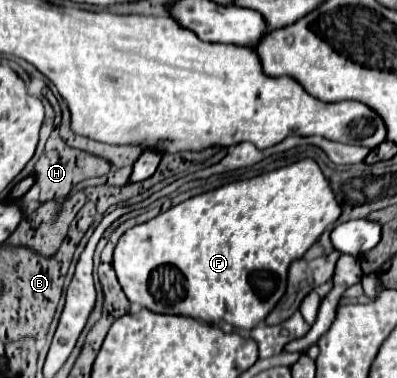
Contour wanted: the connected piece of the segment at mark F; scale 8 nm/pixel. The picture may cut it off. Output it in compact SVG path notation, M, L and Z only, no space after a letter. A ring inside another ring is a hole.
M310 158L250 180L226 184L202 196L194 196L160 216L122 234L114 250L114 270L130 302L158 314L182 314L206 324L220 320L236 328L254 328L278 304L286 292L288 266L320 238L326 226L340 216L340 206L318 164ZM172 250L176 254L166 252Z

